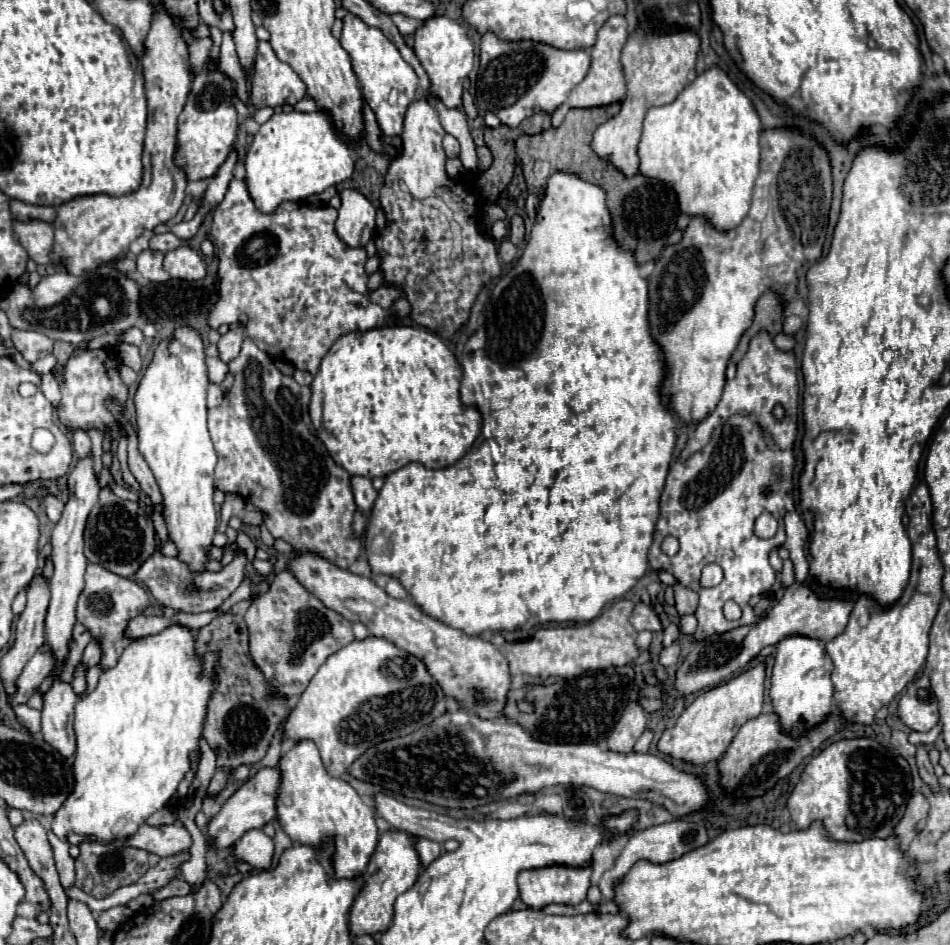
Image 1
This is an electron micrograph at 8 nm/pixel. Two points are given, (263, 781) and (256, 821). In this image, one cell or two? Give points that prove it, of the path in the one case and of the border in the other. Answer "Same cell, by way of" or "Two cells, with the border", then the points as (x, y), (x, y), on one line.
Same cell, by way of (244, 818)

